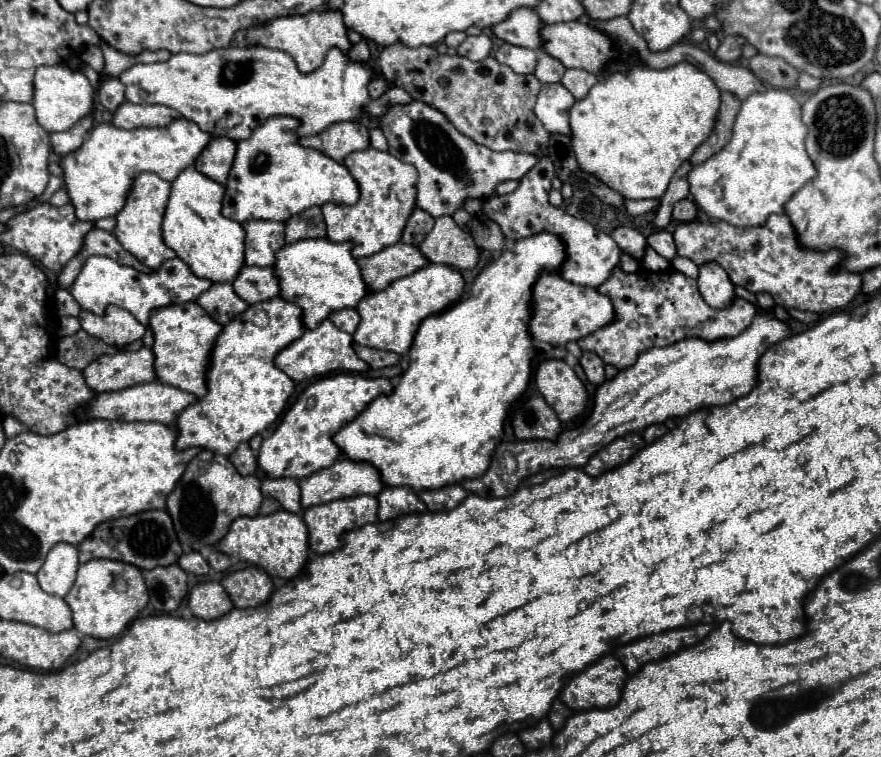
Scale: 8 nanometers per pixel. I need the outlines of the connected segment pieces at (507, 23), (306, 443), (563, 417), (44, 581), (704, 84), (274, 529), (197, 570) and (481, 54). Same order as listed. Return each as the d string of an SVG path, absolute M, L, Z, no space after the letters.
M517 8L511 16L497 26L493 26L493 34L509 44L523 48L539 48L539 16L531 8Z
M333 374L313 382L299 400L283 414L277 430L263 440L257 464L269 478L307 478L321 468L339 460L341 450L333 442L333 436L351 422L363 408L381 394L393 390L387 378L363 378L361 374Z
M545 360L535 372L535 384L561 422L579 418L587 408L587 388L563 360Z
M57 544L55 548L51 548L45 564L37 572L39 586L49 594L65 596L75 582L77 568L77 548L71 544Z
M689 62L665 70L633 66L629 74L609 74L605 80L599 80L583 100L577 100L569 112L575 156L579 156L579 164L583 164L585 172L597 176L629 200L661 198L675 170L689 160L693 150L713 132L719 104L721 90L703 70Z
M279 510L267 516L255 516L255 518L237 518L231 524L229 534L217 544L217 548L229 556L241 558L249 564L255 564L263 568L271 576L281 576L285 580L291 580L299 576L307 562L309 562L309 532L299 514Z
M189 552L189 554L183 554L177 562L185 572L191 572L191 574L197 574L197 576L205 576L209 572L209 564L207 560L199 554L199 552Z
M487 34L467 36L463 40L463 44L457 48L457 54L465 56L469 60L483 60L489 56L489 52L491 52L491 40Z

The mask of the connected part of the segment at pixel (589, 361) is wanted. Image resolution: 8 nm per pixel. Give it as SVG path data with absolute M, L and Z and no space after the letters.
M583 352L581 356L581 366L585 370L585 376L591 384L599 386L605 382L605 370L603 370L603 360L599 360L599 356L595 356L593 352Z

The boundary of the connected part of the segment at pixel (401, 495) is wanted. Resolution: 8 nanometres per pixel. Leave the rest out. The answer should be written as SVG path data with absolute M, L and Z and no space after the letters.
M387 486L377 496L377 500L379 500L379 520L381 522L389 522L399 516L427 510L423 500L419 500L417 494L409 486L401 486L401 488Z

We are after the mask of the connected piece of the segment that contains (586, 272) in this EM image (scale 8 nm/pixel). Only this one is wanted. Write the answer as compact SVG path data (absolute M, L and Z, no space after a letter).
M539 158L539 162L527 172L527 176L521 178L519 188L511 194L505 196L493 196L491 200L483 202L483 212L491 216L505 232L507 238L521 238L521 236L531 236L531 232L555 232L563 236L563 242L567 244L567 260L561 268L561 276L569 282L581 284L581 286L591 286L599 288L619 266L621 262L621 248L617 242L605 234L593 228L589 222L573 218L565 214L561 208L555 208L549 204L549 190L551 190L551 180L553 180L553 164L549 158Z

